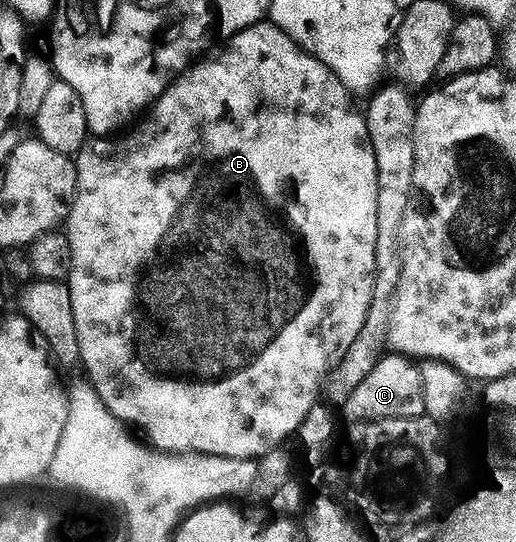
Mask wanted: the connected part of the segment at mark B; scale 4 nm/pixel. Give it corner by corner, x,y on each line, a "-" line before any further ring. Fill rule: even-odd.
264,20
249,29
244,29
241,33
236,33
216,51
210,52
204,59
198,60
192,67
186,69
173,82
172,87
159,98
157,104
152,106
148,116
136,128
129,131
134,133
126,132
120,138
122,141
118,145
113,139
93,139
80,153
76,154
77,200
69,211
67,222
67,236
71,243
71,275
67,284
71,295
71,311
75,313
75,331
79,335
81,365
83,370
85,369
83,373
98,393
99,399
106,405
107,411
126,427
132,427
138,434
145,433
144,440
154,450
165,455
202,453
207,456
254,460
264,457
272,449
284,446
319,403
335,362
346,349
351,347
351,343
359,339
361,333
366,332
368,325
365,324
368,323
369,312
373,309
373,292
379,288
375,267
375,257
379,247
379,167
373,145
369,142
369,128
365,122
365,113
357,110
353,106
353,101
355,101
354,94
349,92
349,88
344,86
319,58
313,57
307,50
296,45
282,29

